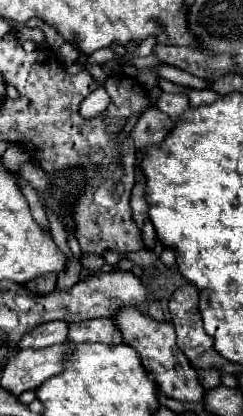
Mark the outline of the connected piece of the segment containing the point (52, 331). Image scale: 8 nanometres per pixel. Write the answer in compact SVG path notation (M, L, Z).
M53 321L53 323L45 323L39 325L37 329L33 329L31 333L23 335L21 341L17 343L19 349L45 349L49 345L57 345L57 343L65 343L67 341L67 329L69 325L63 321Z

